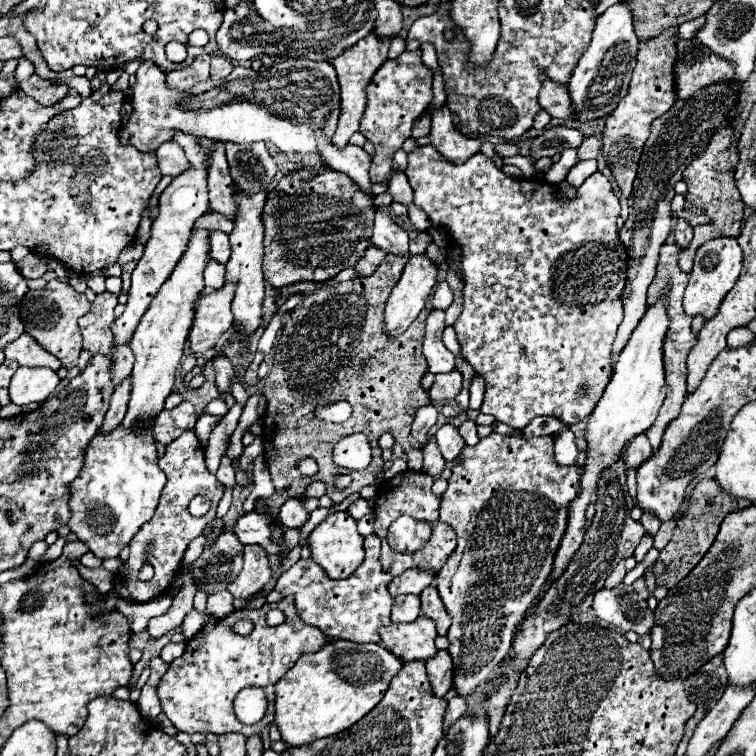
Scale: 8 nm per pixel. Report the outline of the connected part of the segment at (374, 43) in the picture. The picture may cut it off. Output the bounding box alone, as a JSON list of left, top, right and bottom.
[331,34,389,148]

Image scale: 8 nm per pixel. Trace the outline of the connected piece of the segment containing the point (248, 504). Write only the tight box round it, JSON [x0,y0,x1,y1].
[243,456,275,512]

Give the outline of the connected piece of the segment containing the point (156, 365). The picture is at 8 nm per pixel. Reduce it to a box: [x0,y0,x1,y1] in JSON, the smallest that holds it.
[121,230,211,428]

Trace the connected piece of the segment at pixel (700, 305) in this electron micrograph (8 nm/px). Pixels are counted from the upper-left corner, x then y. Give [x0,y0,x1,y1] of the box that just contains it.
[683,238,741,320]

